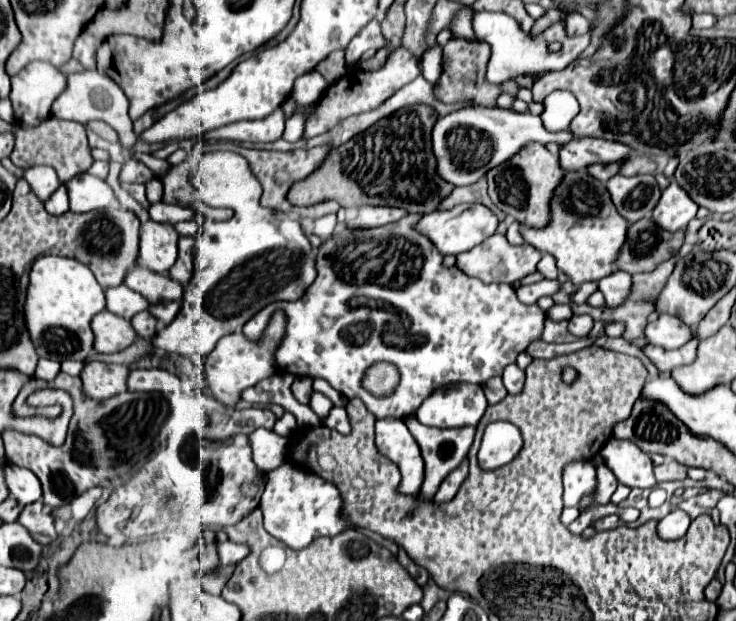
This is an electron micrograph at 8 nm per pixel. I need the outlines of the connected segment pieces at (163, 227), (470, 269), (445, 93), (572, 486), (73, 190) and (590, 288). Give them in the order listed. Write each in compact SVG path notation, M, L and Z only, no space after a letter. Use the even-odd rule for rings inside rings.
M146 222L140 234L140 264L154 272L168 272L178 256L178 232L168 222Z
M494 234L490 236L488 240L484 240L482 244L478 244L476 248L468 250L468 252L462 252L458 256L458 262L456 266L460 270L464 270L464 274L468 276L474 276L474 278L480 278L482 282L486 284L492 284L492 282L506 282L506 284L514 284L518 280L522 280L524 276L536 272L536 264L540 262L542 254L538 250L532 250L532 246L528 244L522 244L522 246L512 246L508 244L506 236L500 236L500 234Z
M452 38L446 44L444 52L444 72L440 80L436 82L436 98L450 104L450 102L460 102L460 100L474 100L480 106L494 106L496 98L500 96L500 88L496 84L488 84L484 74L491 55L491 48L486 42L470 42L470 40L460 40Z
M572 462L564 468L565 507L578 507L584 496L594 496L596 492L596 466L592 462ZM571 496L580 496L572 499Z
M88 172L76 174L68 182L64 182L64 186L68 190L72 212L90 212L90 210L106 208L114 200L112 188L104 180Z
M584 282L584 284L578 286L576 294L572 296L572 302L576 302L576 304L584 304L596 290L598 290L598 282Z

